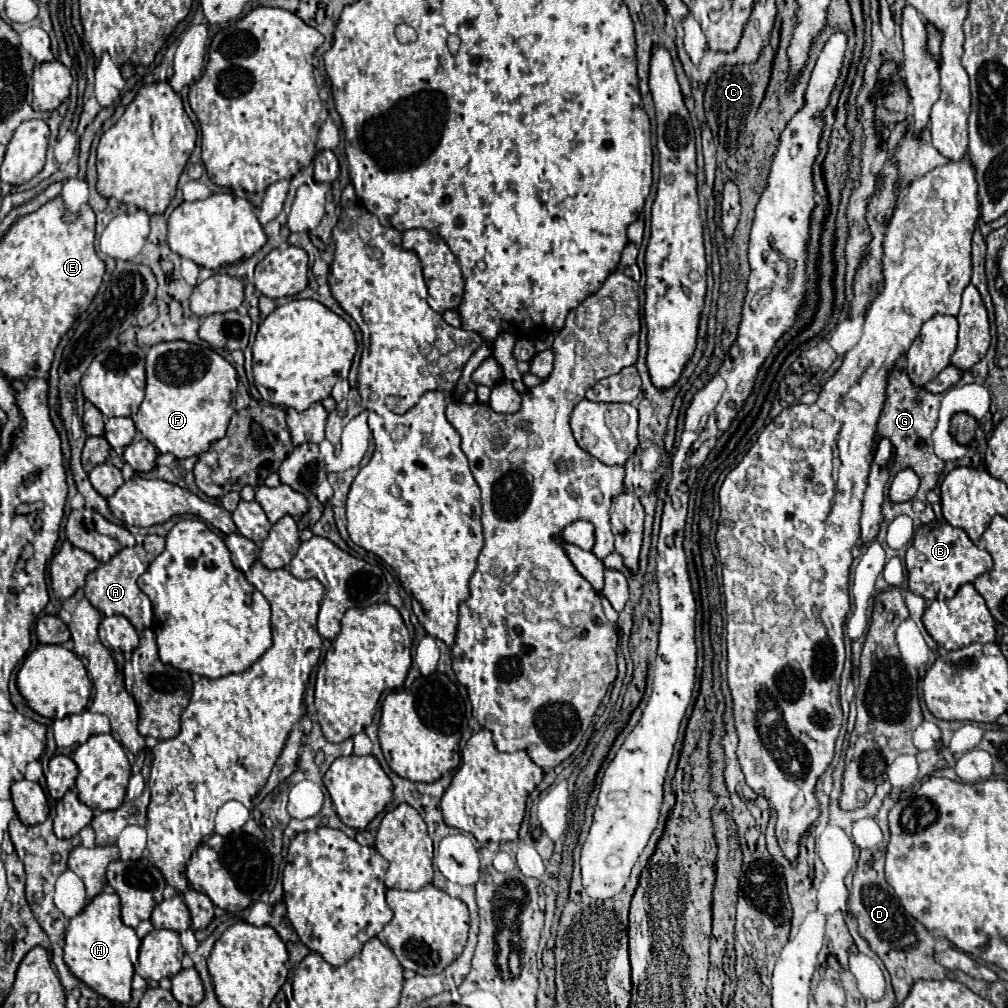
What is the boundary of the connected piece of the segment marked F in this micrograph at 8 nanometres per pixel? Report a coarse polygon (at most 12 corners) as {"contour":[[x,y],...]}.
{"contour":[[181,340],[147,354],[135,426],[199,456],[235,414],[236,369]]}

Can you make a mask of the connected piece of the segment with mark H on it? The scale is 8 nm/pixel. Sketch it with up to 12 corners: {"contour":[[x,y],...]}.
{"contour":[[115,892],[65,928],[71,974],[115,1002],[131,998],[131,928]]}

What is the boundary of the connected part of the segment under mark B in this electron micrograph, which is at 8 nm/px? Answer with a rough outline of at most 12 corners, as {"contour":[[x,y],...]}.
{"contour":[[931,522],[905,554],[913,594],[949,600],[989,570],[961,528]]}

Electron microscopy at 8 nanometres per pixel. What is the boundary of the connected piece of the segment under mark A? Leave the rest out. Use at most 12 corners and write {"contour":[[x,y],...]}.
{"contour":[[149,534],[87,574],[87,600],[103,616],[125,616],[137,632],[153,606],[137,578],[163,552]]}

